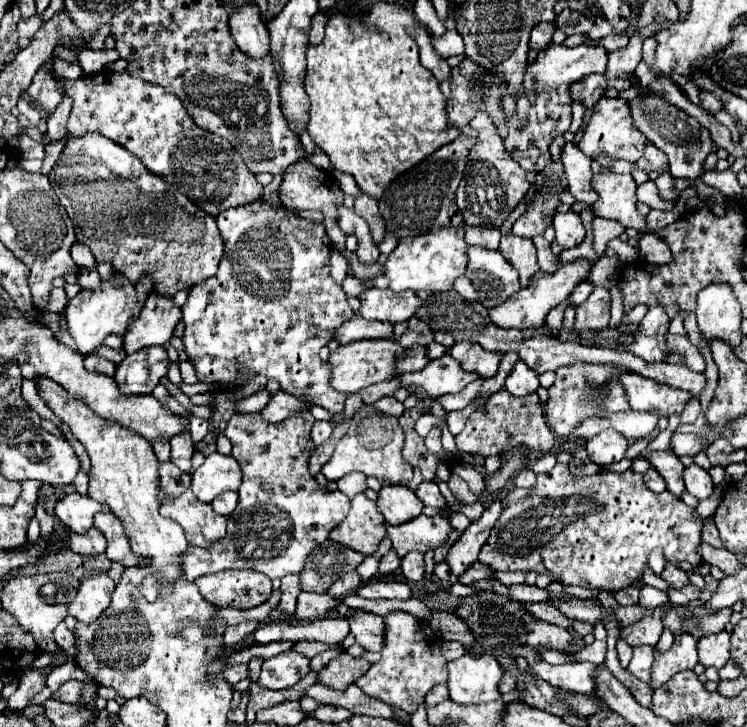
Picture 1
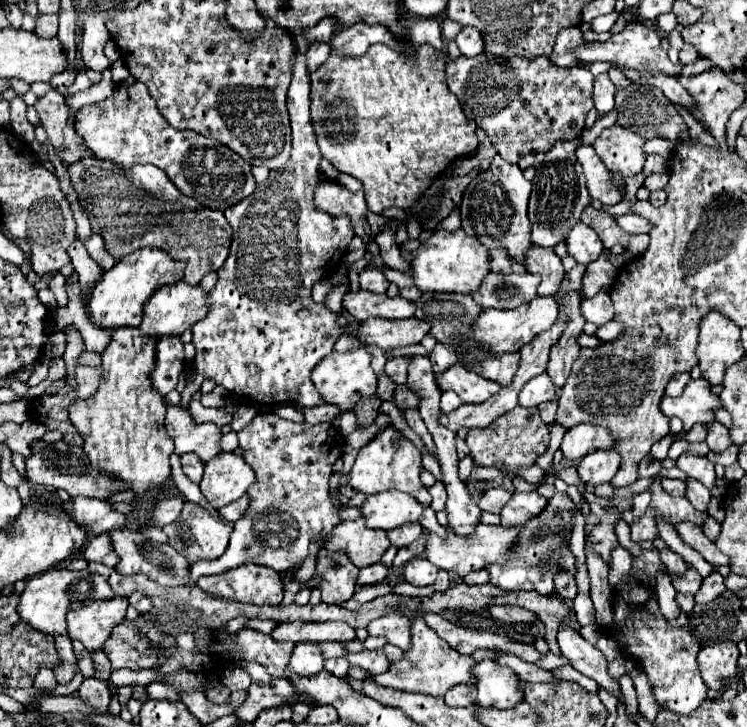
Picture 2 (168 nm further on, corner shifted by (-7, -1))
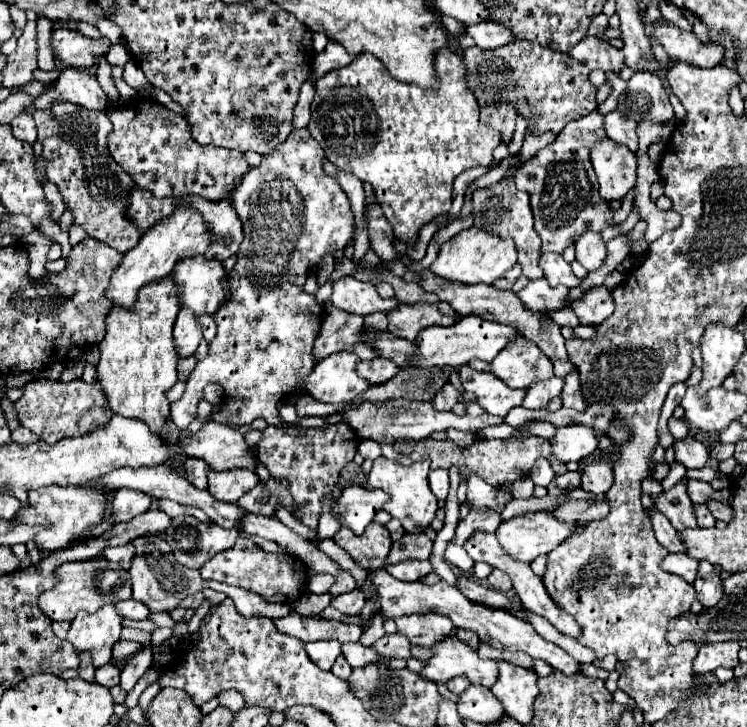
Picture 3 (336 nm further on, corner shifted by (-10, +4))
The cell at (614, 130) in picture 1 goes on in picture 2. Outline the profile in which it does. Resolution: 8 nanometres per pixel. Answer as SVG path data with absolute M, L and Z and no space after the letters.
M616 123L600 133L594 149L608 171L620 171L622 175L632 177L638 175L646 163L648 155L644 151L644 143L646 139L642 135Z

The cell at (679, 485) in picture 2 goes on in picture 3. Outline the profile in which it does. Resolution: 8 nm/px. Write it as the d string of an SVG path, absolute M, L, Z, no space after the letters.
M689 480L687 492L689 492L689 498L693 500L693 504L707 504L707 502L711 502L711 500L731 504L731 490L729 490L729 488L713 490L711 484L701 482L701 480Z

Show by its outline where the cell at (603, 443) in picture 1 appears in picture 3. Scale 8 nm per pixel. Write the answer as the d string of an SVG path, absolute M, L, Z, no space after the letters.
M593 462L583 468L581 488L595 496L605 496L613 482L613 468L607 462Z

